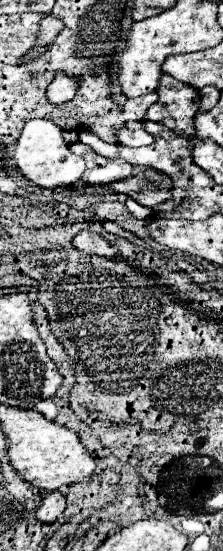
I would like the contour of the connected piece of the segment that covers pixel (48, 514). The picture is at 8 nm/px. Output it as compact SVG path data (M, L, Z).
M58 490L48 492L48 494L44 494L42 504L40 504L38 512L36 512L36 520L44 522L44 524L52 524L62 516L64 510L66 510L66 498Z

